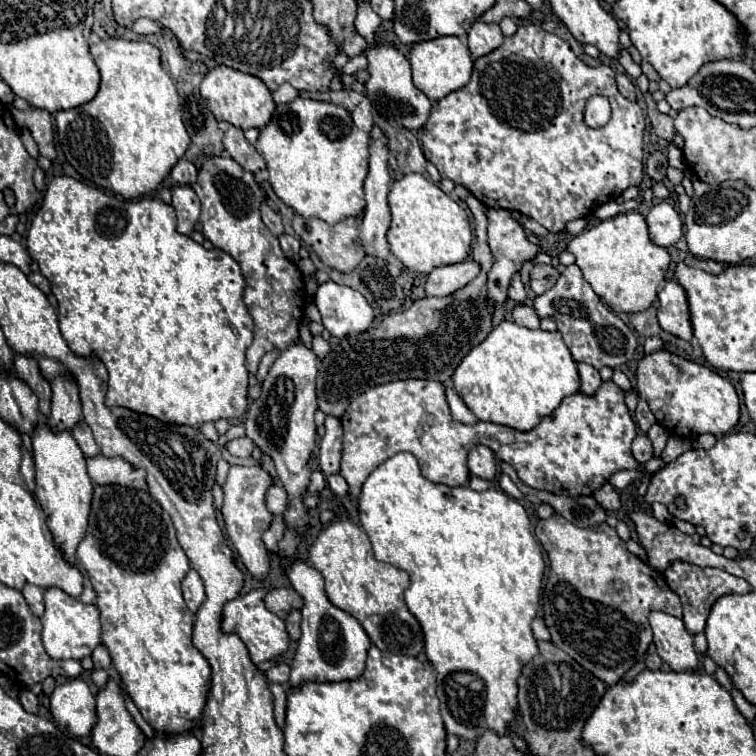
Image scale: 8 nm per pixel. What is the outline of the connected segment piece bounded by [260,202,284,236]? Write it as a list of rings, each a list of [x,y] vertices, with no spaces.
[[[266,202],[260,204],[260,214],[262,214],[262,222],[268,226],[268,230],[274,234],[274,236],[280,236],[284,234],[284,226],[282,226],[282,218],[278,212],[270,210]]]

